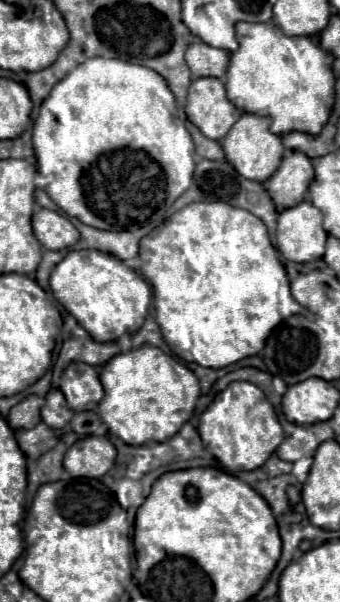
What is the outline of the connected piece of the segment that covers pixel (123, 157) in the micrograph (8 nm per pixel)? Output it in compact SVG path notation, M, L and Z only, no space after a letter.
M117 58L85 60L71 74L67 74L59 84L53 86L51 94L41 104L39 118L35 120L35 126L33 126L33 150L37 158L37 170L43 178L47 178L45 192L65 214L69 214L71 218L79 218L83 224L99 230L135 230L137 226L149 222L155 214L167 212L173 206L173 202L189 188L189 184L193 184L193 170L195 170L195 146L193 146L191 134L187 132L185 126L175 124L175 116L177 116L175 98L167 88L165 80L155 70L139 64L131 64L125 60L117 60Z

